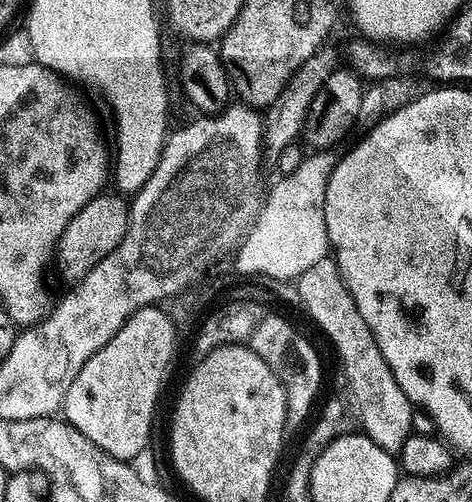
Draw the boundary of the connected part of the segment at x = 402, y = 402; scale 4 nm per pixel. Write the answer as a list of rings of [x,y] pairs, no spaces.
[[[326,257],[306,269],[305,273],[301,273],[299,276],[297,286],[299,286],[297,299],[299,295],[308,317],[327,334],[328,341],[332,343],[334,354],[337,355],[343,351],[341,359],[347,359],[347,375],[351,375],[351,383],[355,383],[355,395],[359,395],[359,407],[363,407],[363,419],[367,419],[367,427],[362,431],[362,434],[369,436],[377,445],[381,445],[381,449],[398,453],[401,445],[405,445],[407,438],[413,434],[411,430],[413,405],[409,401],[409,397],[405,397],[401,385],[397,385],[397,377],[393,377],[393,369],[389,369],[385,357],[381,357],[381,349],[377,349],[377,341],[373,337],[369,325],[365,325],[365,317],[361,317],[361,309],[357,309],[334,258]]]

